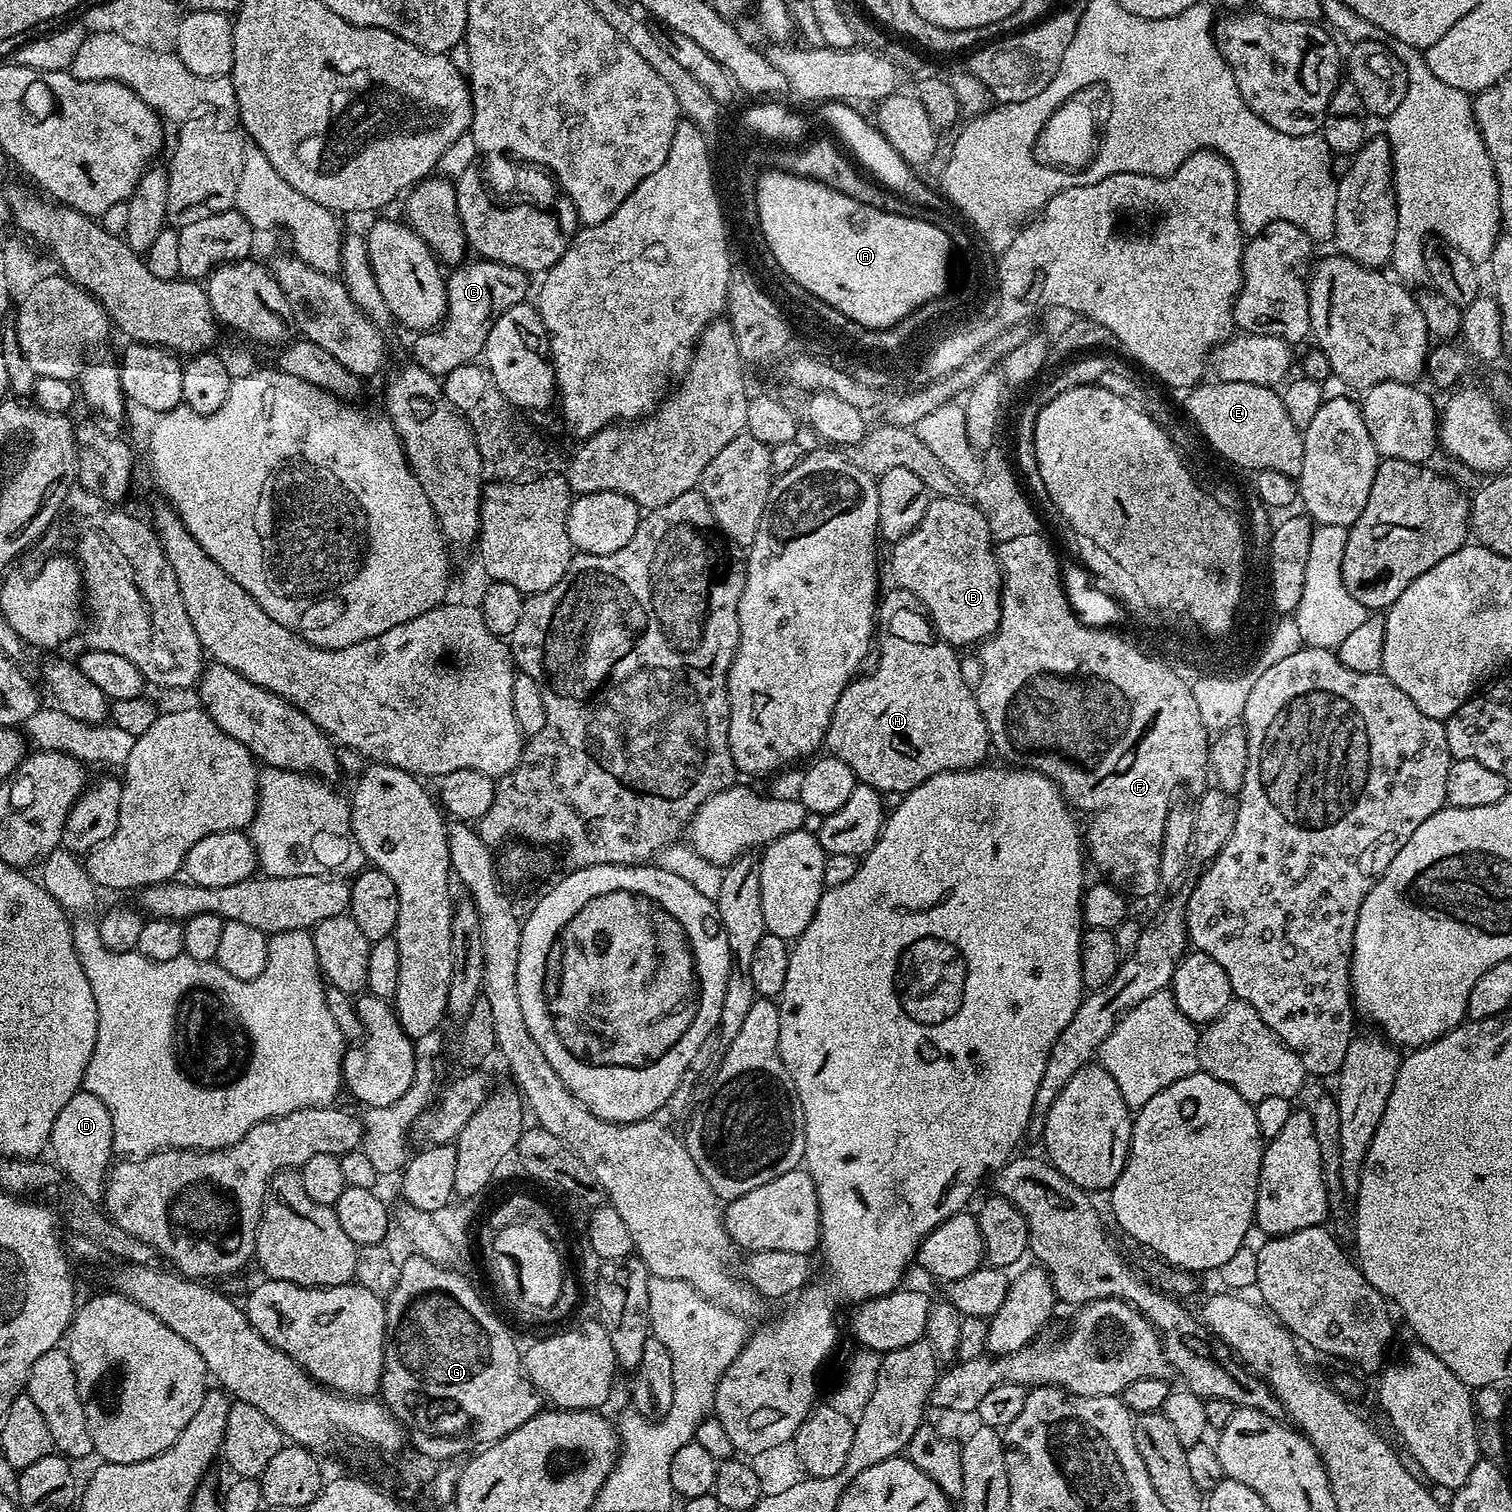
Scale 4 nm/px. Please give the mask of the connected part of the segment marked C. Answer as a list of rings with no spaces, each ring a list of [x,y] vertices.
[[[472,258],[472,261],[470,260],[455,267],[458,269],[453,272],[452,276],[450,274],[447,277],[448,310],[446,319],[439,326],[427,332],[419,333],[415,337],[416,341],[412,344],[412,356],[416,359],[413,360],[415,367],[426,370],[428,375],[433,378],[445,378],[452,370],[473,363],[484,351],[484,343],[488,337],[488,331],[492,328],[493,320],[501,312],[510,310],[514,305],[525,303],[529,299],[529,273],[518,270],[514,266],[498,264],[495,260],[485,260],[483,258]]]

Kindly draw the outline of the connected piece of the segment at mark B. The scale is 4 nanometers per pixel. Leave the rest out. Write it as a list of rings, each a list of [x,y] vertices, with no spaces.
[[[951,496],[929,499],[928,509],[919,526],[909,536],[903,536],[891,545],[892,576],[906,591],[920,596],[930,623],[941,640],[953,646],[979,645],[987,641],[1000,624],[1001,563],[986,518],[974,503],[958,499]]]

